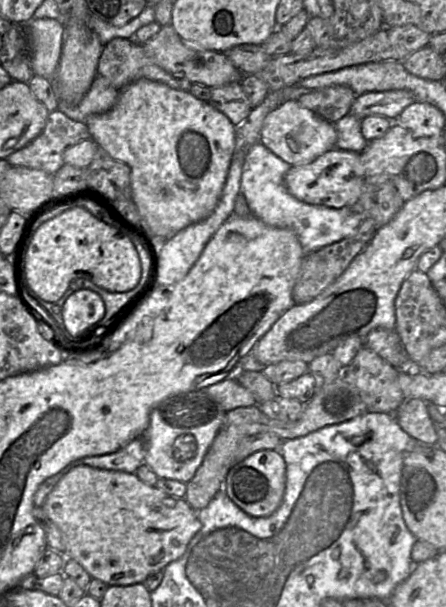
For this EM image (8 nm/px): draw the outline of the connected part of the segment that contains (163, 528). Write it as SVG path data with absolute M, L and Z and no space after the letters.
M78 465L69 470L51 490L41 508L61 531L66 547L65 557L74 559L92 578L101 580L109 586L129 586L145 582L149 576L165 569L168 564L181 558L188 544L201 528L197 512L188 505L185 498L176 498L164 493L155 486L148 486L139 480L135 473L130 474L122 471L110 471L87 465Z

